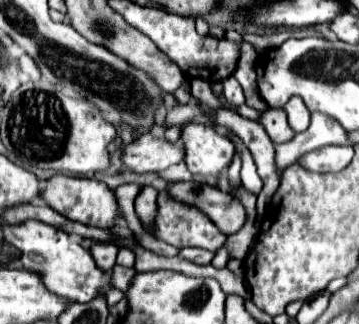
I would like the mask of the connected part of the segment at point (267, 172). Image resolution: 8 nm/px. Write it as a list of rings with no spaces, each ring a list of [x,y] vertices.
[[[220,108],[213,121],[218,127],[225,127],[235,133],[251,151],[257,173],[264,184],[256,203],[257,216],[254,225],[259,229],[271,198],[280,185],[281,174],[276,172],[275,167],[275,145],[257,121],[243,118],[231,110]]]

